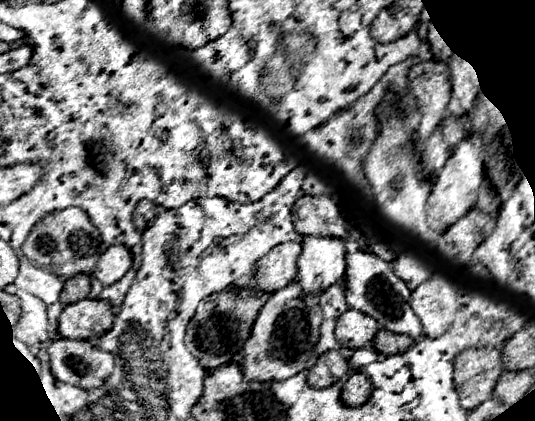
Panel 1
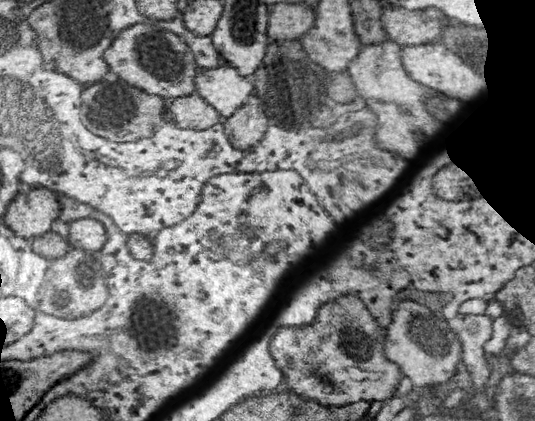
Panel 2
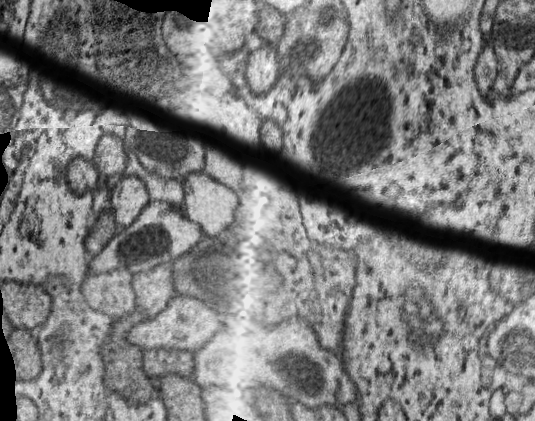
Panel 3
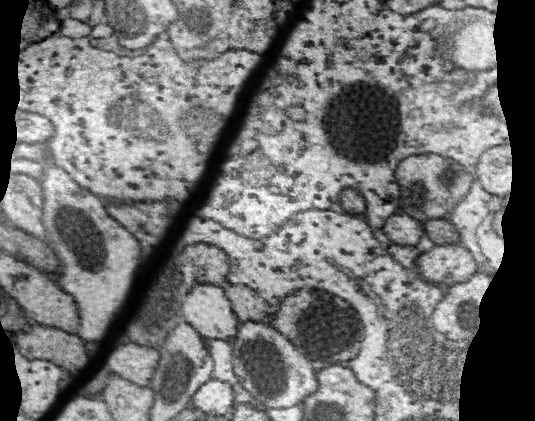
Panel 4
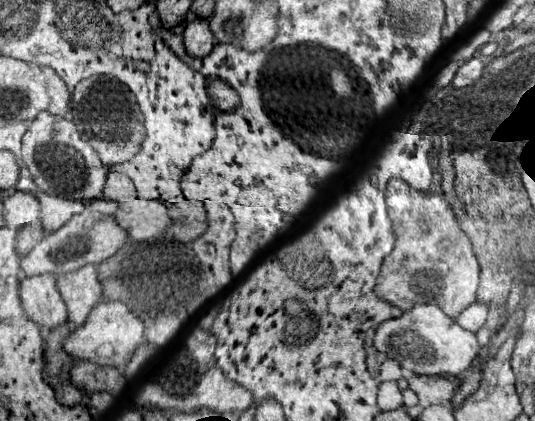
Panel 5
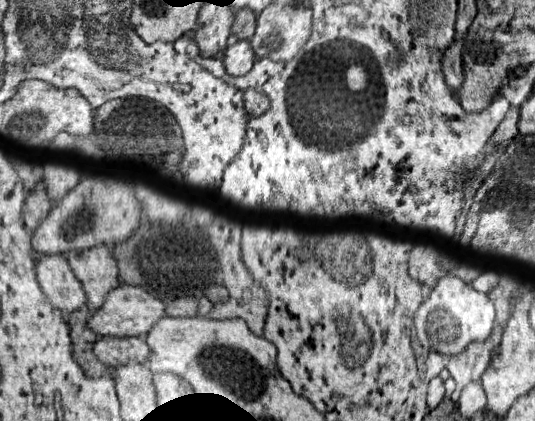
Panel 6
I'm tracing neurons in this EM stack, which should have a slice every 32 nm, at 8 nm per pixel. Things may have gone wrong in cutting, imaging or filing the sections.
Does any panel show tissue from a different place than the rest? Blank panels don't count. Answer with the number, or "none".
none

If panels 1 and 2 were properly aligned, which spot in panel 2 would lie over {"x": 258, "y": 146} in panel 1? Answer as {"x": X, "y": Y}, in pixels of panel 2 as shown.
{"x": 260, "y": 217}

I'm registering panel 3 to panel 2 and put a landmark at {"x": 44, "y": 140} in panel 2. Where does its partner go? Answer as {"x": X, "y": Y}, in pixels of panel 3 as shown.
{"x": 169, "y": 80}

